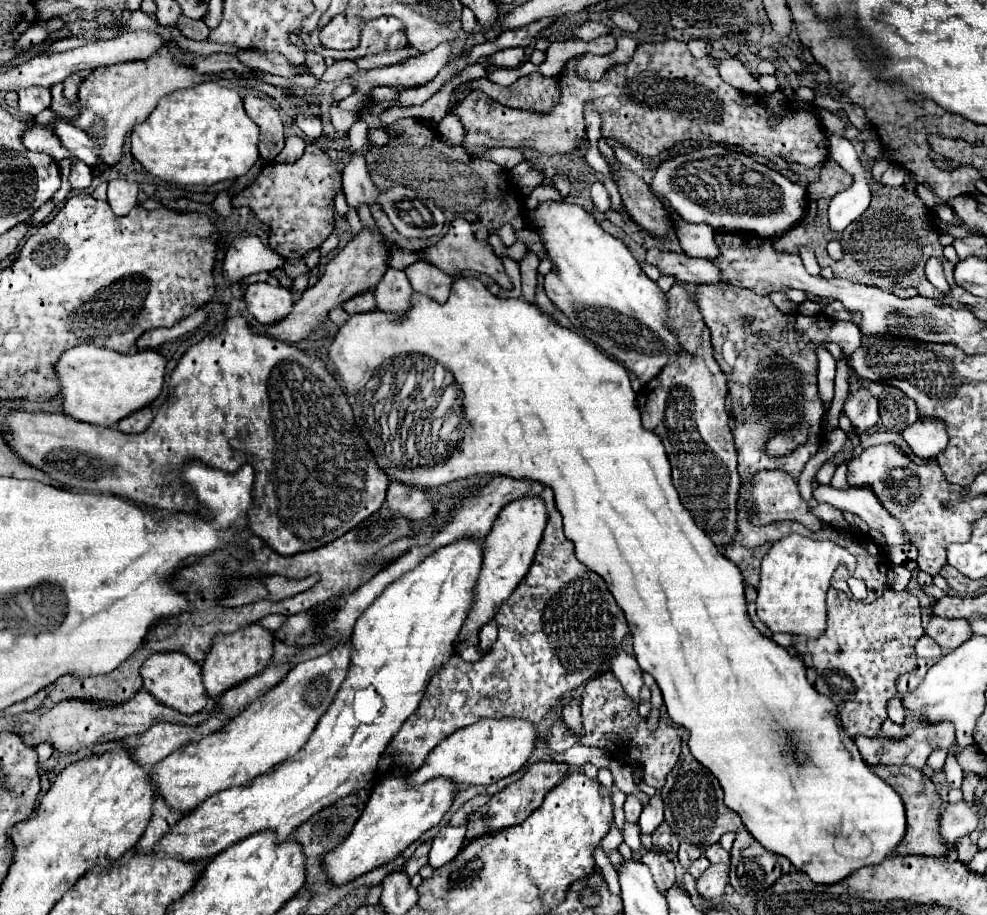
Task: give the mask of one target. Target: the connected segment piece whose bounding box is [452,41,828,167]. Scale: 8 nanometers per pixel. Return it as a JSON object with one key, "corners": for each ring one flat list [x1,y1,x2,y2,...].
{"corners":[[662,41,662,43,642,43,638,45,634,57,624,65,612,65,599,81,589,81,576,74,576,63,578,57,568,59,565,71,558,77,560,87,560,99,552,107,552,111,536,113,536,111,524,111,524,109,510,109,504,105,490,105,490,99,482,91,470,91,464,101,460,101,452,113,460,117,466,129,464,147,530,147,546,155,554,153,570,153,586,139,586,123,584,123,584,107,592,103,600,117,602,117,602,137,616,141,624,145,626,149,634,151,640,157,658,155,664,149,674,147,680,141,692,139,702,141,702,137,710,143,720,145,732,145,742,153,760,155,766,159,792,159,804,167,818,167,826,163,828,159,828,139,826,133,818,121,816,109,802,109,794,107,790,99,784,101,784,113,778,117,776,123,772,123,772,113,766,107,766,101,758,95,744,93,740,89,734,89,732,85,724,83,718,73,720,59,706,55,702,59,692,57,686,43,682,41]]}

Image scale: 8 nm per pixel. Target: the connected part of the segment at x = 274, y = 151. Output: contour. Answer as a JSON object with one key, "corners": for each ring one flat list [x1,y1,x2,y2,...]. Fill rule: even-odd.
{"corners":[[258,95,244,97,244,109,260,127,260,157,274,161,284,147,284,125,276,107]]}

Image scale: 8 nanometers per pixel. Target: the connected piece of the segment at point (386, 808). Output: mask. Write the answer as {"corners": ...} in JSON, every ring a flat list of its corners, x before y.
{"corners":[[396,777,378,781,376,787,372,789,372,795,356,827,352,829,344,845,336,847,336,851,330,851,324,857,328,879,336,885,342,885,392,861,412,841,420,839,422,833,426,833,428,829,440,823,444,813,454,803,456,789,458,785,452,783,452,779,442,779,442,777,430,779,422,785,410,785,406,783,406,779,396,779]]}

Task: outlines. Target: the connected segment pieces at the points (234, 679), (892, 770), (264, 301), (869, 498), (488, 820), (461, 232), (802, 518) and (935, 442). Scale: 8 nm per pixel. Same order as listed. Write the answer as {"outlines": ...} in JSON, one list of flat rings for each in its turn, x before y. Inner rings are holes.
{"outlines":[[[260,623,244,625,234,633,216,635,202,665,202,679,208,695,214,699,220,693,228,691,230,687,234,687,236,683,248,679,250,675,260,673,272,659,272,645,274,645,274,633,264,629]],[[876,765,872,767,872,771,882,777,890,787,894,787,894,791,902,797,904,805,906,805,906,819,908,819,908,827,906,827,906,837,902,839,902,843,896,847,896,855,910,855,910,853,918,853,918,855,934,855,940,857,948,851,948,847,940,841,938,835,938,817,940,817,940,795,934,789,934,783,918,769,914,767,884,767,884,765]],[[252,283,244,295,250,315,260,323,276,323,284,319,294,305,292,291,286,287,272,287,268,283]],[[818,485,814,489,814,499,818,503,830,503,832,507,840,511,856,513,870,529,876,529,884,537,884,549,906,545,910,543,910,535,904,535,904,527,900,527,900,521,882,507,882,503,876,499,876,495,868,489,850,487,850,489,834,489]],[[540,761,540,763,534,763,528,767,528,771,514,783,510,783,506,789,502,789,500,793,494,793,486,805,478,807,468,823,466,823,466,839,464,839,464,845,472,843,474,839,482,837,482,835,492,835,496,831,502,831,506,827,512,827,512,825,520,825,524,819,528,819,544,801,544,795,558,783,562,781,564,777,568,775,568,765,566,763,546,763,546,761]],[[454,219,450,223,450,231,436,243,436,245,430,245,426,247,424,251,420,251,420,257,426,259,428,263,436,265,438,269,446,271,446,273,460,273,460,271,480,271,484,275,490,275,496,279,498,285,502,285,504,289,512,289,512,283,510,279,506,277,504,273,504,267,502,267,502,261,494,255,492,247,488,241,480,241,476,239,474,231,472,231,472,225,466,221,466,219]],[[760,471,752,479,750,485,740,487,740,505,744,501,754,501,756,503,756,515,752,515,754,523,768,525,768,523,774,523,774,521,798,521,804,527,808,527,810,531,820,531,822,529,822,521,810,511,806,501,800,497,798,481,786,471]],[[922,417,912,427,904,429,904,441,918,457,936,459,936,455,948,445,948,433,940,419]]]}

